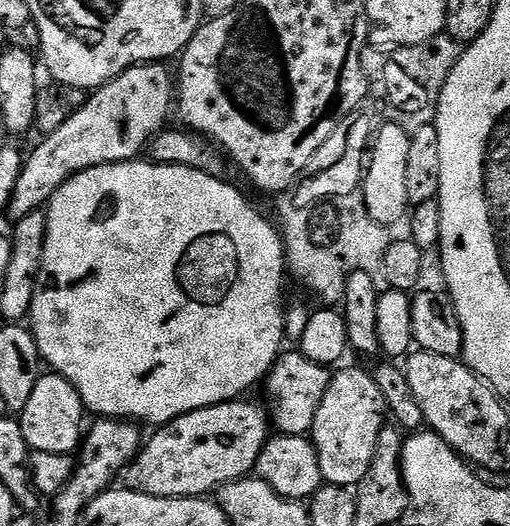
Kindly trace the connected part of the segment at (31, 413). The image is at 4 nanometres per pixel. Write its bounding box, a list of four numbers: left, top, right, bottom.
[18,374,86,454]

